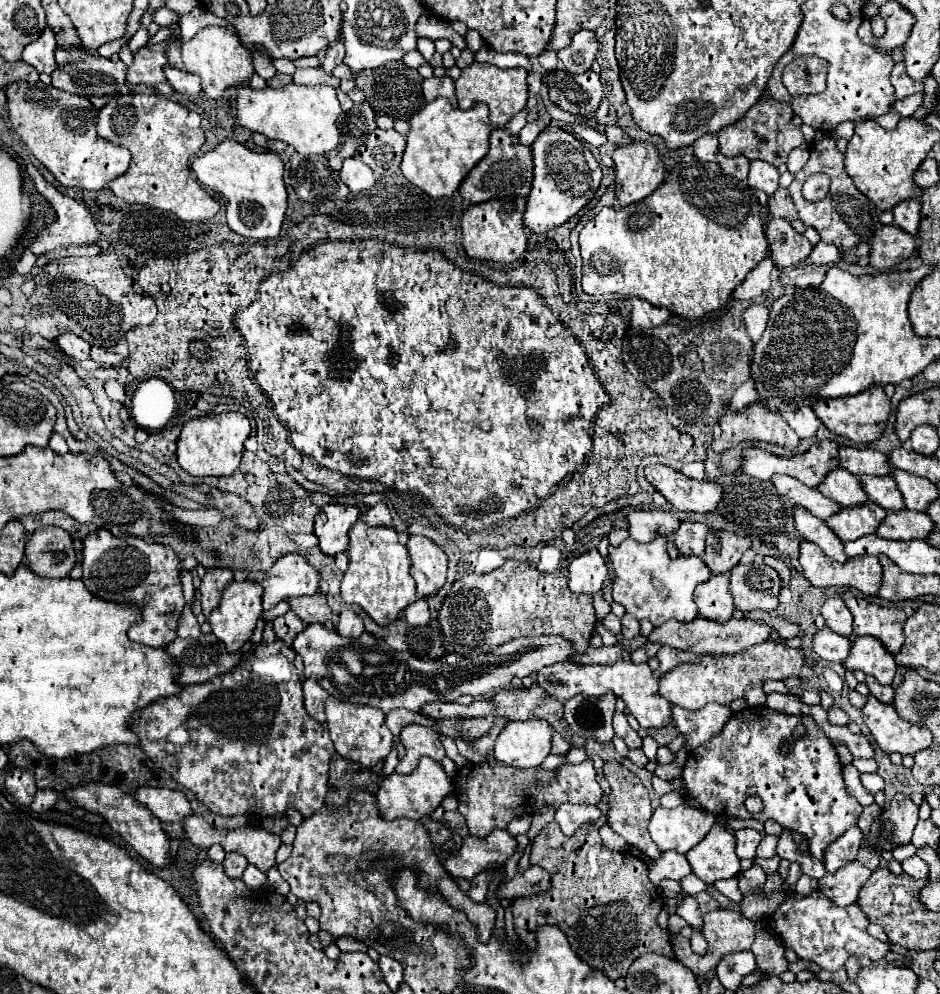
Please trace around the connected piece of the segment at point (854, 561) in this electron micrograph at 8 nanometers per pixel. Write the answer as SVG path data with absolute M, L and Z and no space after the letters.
M802 540L800 542L800 566L804 570L804 578L818 588L826 588L826 586L848 586L854 588L862 594L874 596L878 592L878 584L882 580L882 566L878 562L876 556L856 556L856 558L848 558L844 564L830 560L816 544Z

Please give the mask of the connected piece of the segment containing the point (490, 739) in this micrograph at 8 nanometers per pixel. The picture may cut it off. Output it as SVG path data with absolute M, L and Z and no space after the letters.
M496 716L496 718L494 718L494 726L490 728L488 734L472 740L472 743L457 738L456 745L459 753L469 762L472 762L472 764L478 764L478 766L488 764L488 754L490 754L492 748L494 748L494 740L498 738L500 730L502 730L506 724L508 724L506 718Z

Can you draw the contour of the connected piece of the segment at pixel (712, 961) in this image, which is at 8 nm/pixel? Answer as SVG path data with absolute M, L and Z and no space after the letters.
M714 910L714 912L708 912L704 916L704 926L702 926L702 936L706 938L708 942L708 950L704 956L698 956L694 954L692 950L674 950L676 952L676 958L688 968L692 970L696 976L702 976L702 974L708 974L716 964L718 960L722 960L724 956L728 956L730 952L744 952L752 946L754 942L754 936L756 936L756 922L754 920L748 920L744 918L738 910Z

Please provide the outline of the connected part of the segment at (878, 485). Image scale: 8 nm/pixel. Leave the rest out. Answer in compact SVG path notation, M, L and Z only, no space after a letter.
M860 476L862 490L866 492L868 500L876 502L886 510L902 510L904 500L896 488L892 476Z

